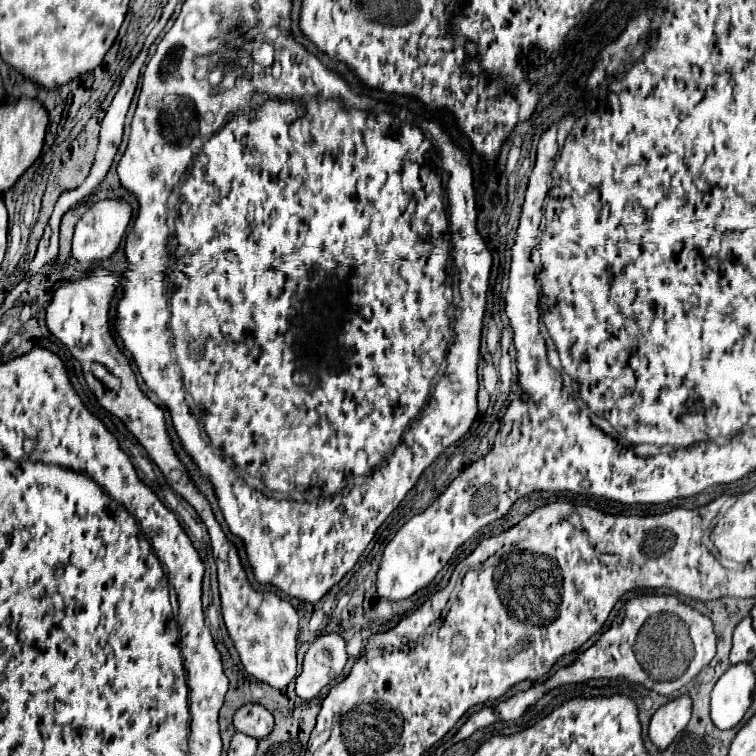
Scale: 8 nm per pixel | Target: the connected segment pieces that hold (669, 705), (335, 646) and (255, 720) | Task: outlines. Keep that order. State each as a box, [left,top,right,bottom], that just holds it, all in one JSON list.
[[650,694,692,750],[296,634,348,700],[234,702,274,740]]

